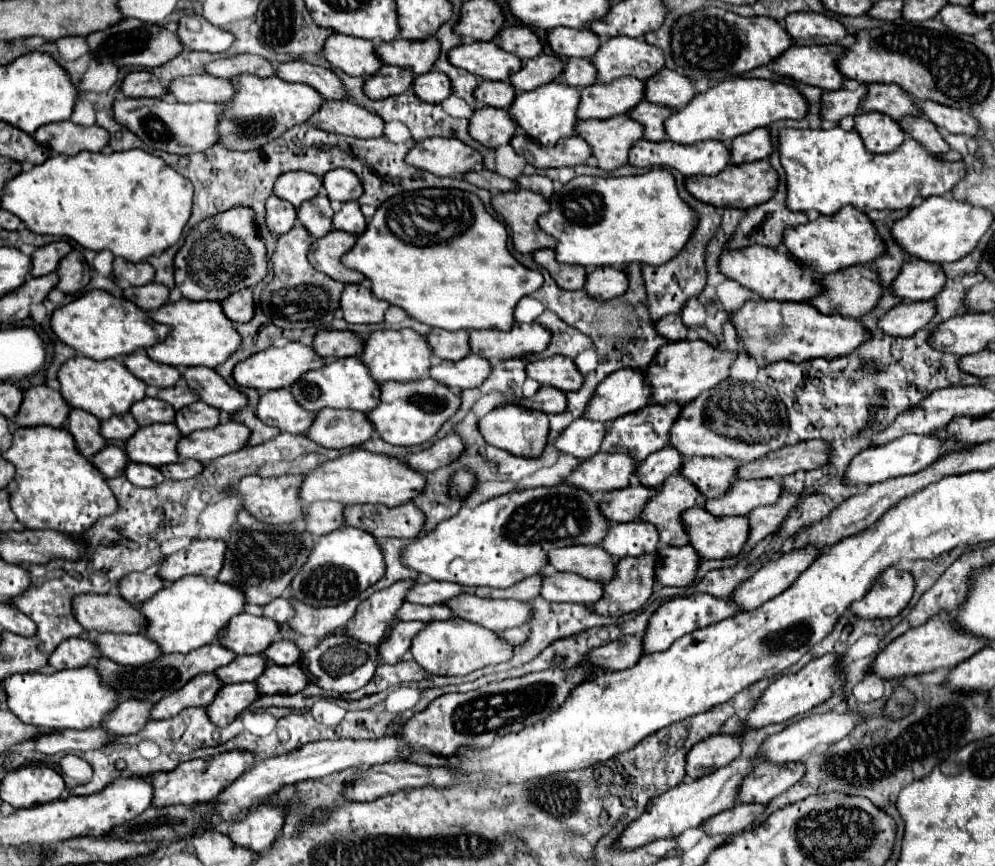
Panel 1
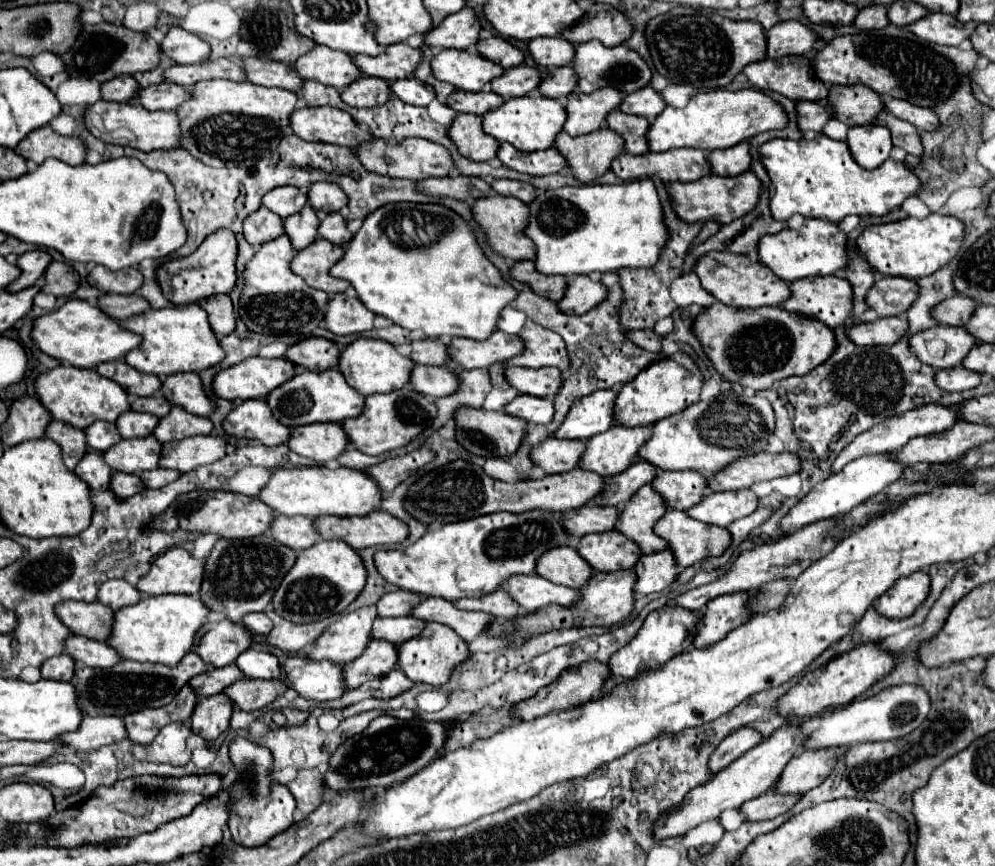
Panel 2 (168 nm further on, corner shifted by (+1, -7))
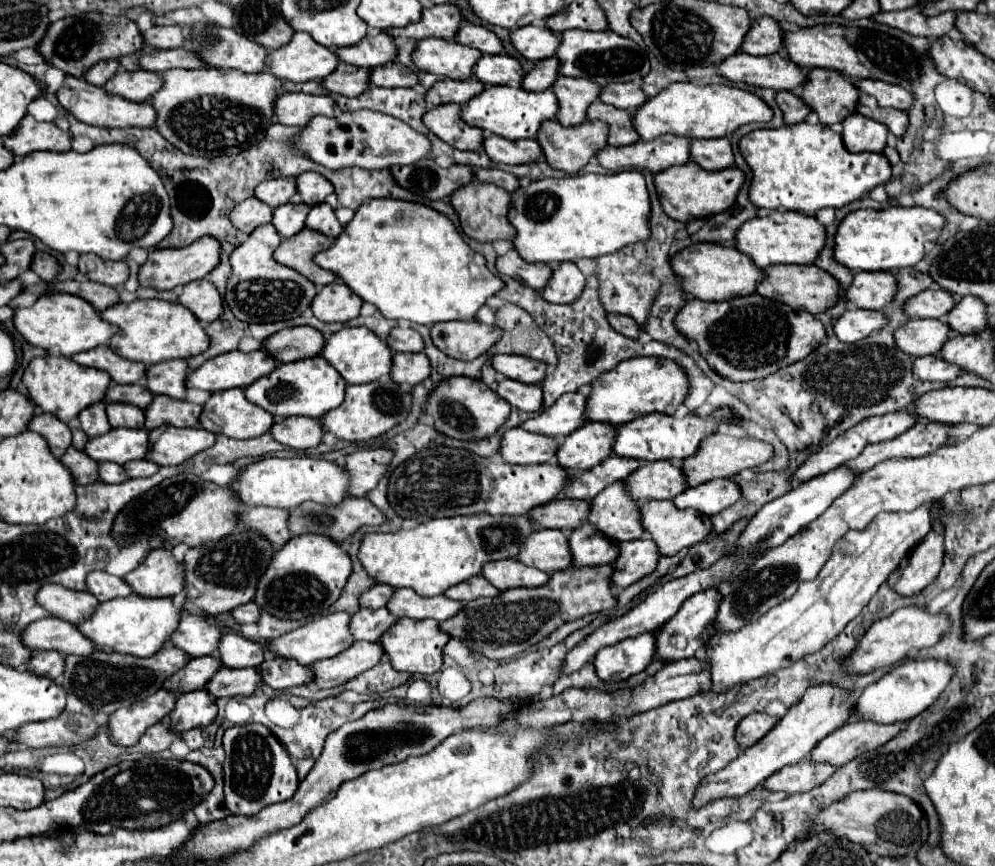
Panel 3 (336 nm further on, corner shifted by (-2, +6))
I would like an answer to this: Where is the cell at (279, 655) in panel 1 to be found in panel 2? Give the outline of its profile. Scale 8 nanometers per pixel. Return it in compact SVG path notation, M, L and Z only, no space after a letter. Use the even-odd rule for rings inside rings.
M247 649L237 657L235 665L249 679L277 679L279 675L279 661L267 651Z

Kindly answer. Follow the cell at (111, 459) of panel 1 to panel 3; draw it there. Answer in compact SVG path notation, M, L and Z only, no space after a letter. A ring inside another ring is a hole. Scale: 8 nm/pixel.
M70 446L60 460L74 474L76 484L92 484L98 480L98 474L96 474L98 462L88 458L88 454L84 454L84 450L76 450L74 446Z

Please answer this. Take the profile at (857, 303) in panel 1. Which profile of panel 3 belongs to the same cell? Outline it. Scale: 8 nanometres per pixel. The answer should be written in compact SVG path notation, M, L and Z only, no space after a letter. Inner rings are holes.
M814 264L810 266L768 266L764 272L766 272L766 278L758 284L756 292L760 296L784 302L794 310L806 310L812 314L820 314L820 312L830 310L838 302L840 284L836 284L836 280L830 278L826 270Z

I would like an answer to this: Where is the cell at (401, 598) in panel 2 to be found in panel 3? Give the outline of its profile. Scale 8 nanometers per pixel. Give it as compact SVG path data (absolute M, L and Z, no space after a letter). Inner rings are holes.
M376 584L372 590L366 590L360 596L360 606L364 606L364 608L382 608L382 606L388 604L388 598L392 598L392 594L394 594L392 586Z

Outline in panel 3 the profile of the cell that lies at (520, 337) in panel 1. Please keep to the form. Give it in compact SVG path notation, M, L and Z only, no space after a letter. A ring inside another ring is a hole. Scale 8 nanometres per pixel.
M440 322L432 326L434 344L456 360L472 360L500 340L500 328L484 322Z

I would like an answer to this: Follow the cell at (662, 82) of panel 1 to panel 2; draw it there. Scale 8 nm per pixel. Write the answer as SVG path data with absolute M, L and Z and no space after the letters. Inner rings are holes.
M643 87L641 91L635 91L633 95L627 95L621 101L619 111L629 113L629 115L647 117L649 121L653 121L665 107L667 105L665 105L665 101L661 99L661 95L657 91L653 91L651 87Z

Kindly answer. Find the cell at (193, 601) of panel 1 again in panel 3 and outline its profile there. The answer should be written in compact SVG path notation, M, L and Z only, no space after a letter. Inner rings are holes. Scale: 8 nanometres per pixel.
M132 592L126 598L114 598L102 602L92 614L92 618L82 622L78 628L102 652L120 652L120 654L148 658L158 650L162 650L166 642L170 642L172 634L176 632L176 626L180 624L182 612L184 606L176 606L172 598L144 598Z

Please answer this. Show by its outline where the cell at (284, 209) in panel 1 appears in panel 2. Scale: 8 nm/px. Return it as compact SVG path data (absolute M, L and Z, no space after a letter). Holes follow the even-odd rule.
M259 207L243 221L243 235L251 245L267 243L283 233L283 219L273 215L267 207Z

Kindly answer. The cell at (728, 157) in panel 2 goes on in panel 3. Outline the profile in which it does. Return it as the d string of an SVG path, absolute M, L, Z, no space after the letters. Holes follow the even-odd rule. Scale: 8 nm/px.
M728 138L692 140L692 160L706 170L722 170L734 164L734 152Z

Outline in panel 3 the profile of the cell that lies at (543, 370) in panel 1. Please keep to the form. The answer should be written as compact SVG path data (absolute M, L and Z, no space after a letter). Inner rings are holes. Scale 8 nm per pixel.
M496 354L492 356L492 366L504 374L506 378L524 382L524 384L540 384L546 376L546 364L536 362L524 356L512 356L512 354Z

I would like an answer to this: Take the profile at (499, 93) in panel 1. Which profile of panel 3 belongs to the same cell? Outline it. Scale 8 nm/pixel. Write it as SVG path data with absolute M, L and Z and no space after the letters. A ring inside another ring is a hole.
M440 78L428 92L426 92L426 102L428 106L438 106L438 104L448 104L448 102L458 102L466 104L474 96L478 96L486 86L478 82L476 78L470 80L448 80Z

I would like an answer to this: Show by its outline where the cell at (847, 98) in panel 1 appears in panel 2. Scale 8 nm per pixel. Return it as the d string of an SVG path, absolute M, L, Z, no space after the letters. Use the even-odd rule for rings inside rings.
M805 101L797 103L797 127L801 133L805 133L805 131L821 133L823 125L829 119L831 119L829 107L819 105L819 103L805 103Z

